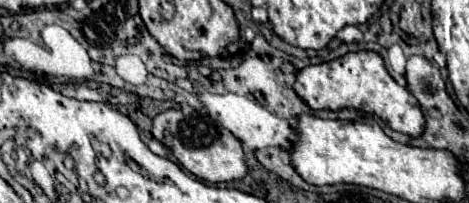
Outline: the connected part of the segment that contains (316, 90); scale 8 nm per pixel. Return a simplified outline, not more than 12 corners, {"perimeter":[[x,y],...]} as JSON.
{"perimeter":[[374,51],[298,71],[312,109],[356,109],[420,137],[424,115]]}

